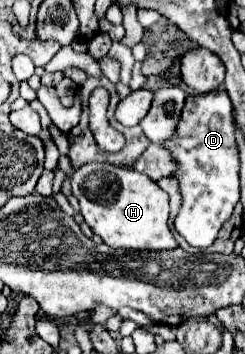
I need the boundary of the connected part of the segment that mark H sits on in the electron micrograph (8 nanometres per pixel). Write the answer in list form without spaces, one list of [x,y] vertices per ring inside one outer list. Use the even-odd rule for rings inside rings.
[[[86,163],[72,173],[72,193],[80,201],[84,221],[106,245],[134,251],[164,251],[178,247],[168,227],[168,195],[144,173],[110,163]]]

